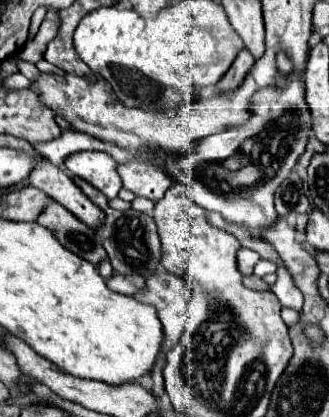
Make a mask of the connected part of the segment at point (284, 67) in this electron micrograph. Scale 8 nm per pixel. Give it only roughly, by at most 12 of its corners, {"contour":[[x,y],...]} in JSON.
{"contour":[[279,52],[277,70],[287,78],[293,70],[291,58],[283,52]]}

